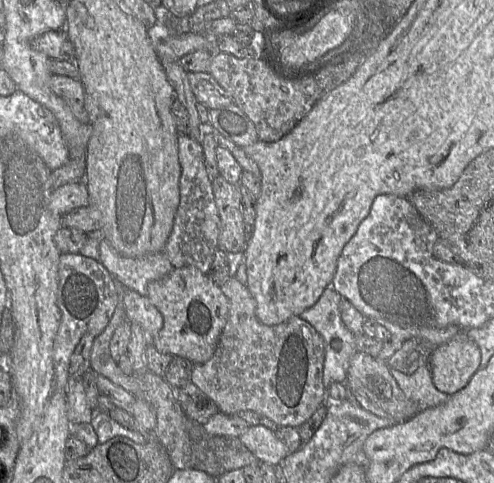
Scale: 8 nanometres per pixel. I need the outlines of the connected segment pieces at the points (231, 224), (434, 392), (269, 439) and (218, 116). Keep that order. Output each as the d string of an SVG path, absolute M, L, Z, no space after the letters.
M220 175L211 181L211 185L220 221L217 247L225 253L243 252L246 241L237 185L228 183Z
M429 364L419 367L413 374L404 374L394 368L390 368L390 373L405 395L418 404L420 411L441 405L451 396L436 388Z
M262 425L249 426L239 438L260 463L276 466L290 453L274 431Z
M235 103L224 108L209 109L208 114L209 124L237 146L245 147L259 140L254 123Z

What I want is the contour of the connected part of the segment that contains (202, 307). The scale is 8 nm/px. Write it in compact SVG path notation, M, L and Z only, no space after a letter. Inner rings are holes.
M194 266L174 268L163 278L148 283L147 297L163 318L163 326L150 341L151 345L161 353L185 358L193 364L205 363L213 356L227 320L229 302L219 286L206 274L201 273Z

